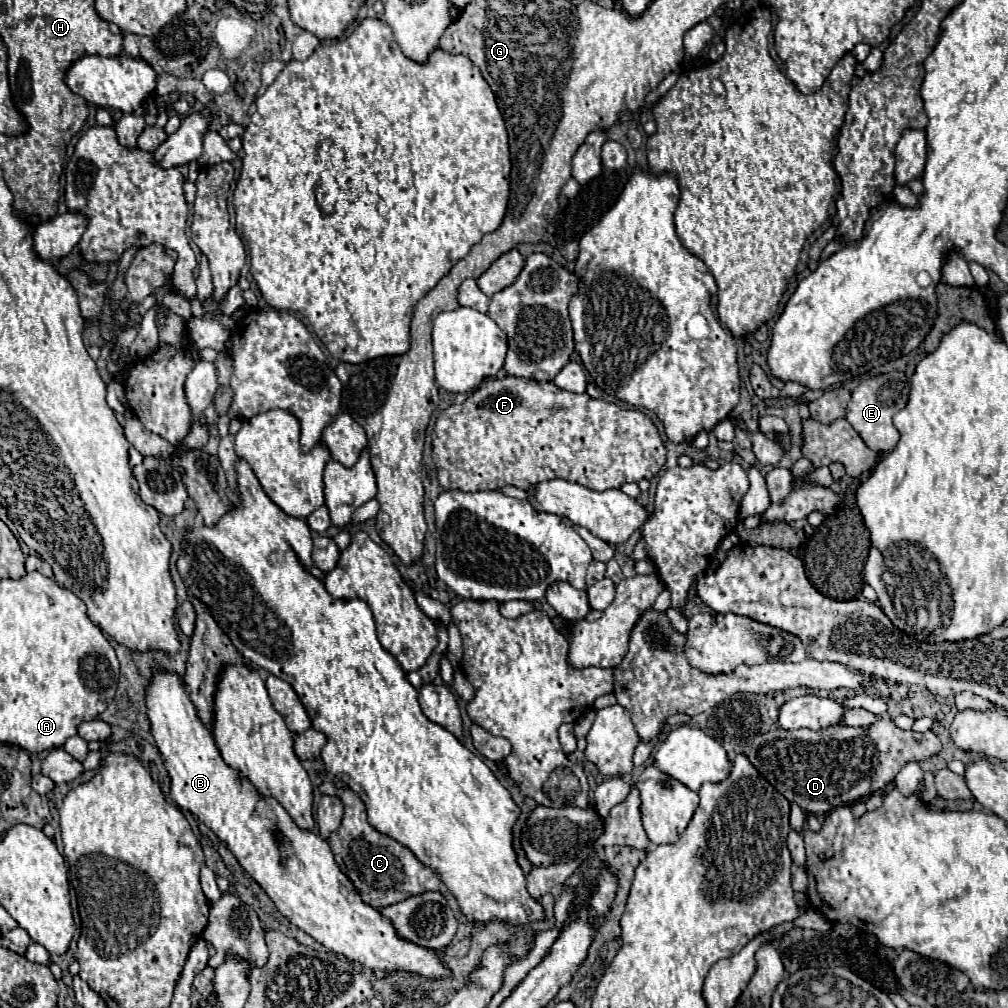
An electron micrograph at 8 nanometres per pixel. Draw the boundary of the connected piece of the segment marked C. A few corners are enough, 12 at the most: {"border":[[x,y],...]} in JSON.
{"border":[[350,788],[328,842],[370,906],[442,888],[406,846],[370,826]]}

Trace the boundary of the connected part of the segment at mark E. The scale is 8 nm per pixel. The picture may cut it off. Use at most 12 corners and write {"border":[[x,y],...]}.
{"border":[[900,370],[852,390],[846,420],[870,450],[890,452],[892,416],[908,404]]}

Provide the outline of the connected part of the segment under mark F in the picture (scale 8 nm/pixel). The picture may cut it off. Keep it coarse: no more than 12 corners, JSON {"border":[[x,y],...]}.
{"border":[[484,380],[436,418],[444,490],[590,490],[666,462],[640,410]]}

